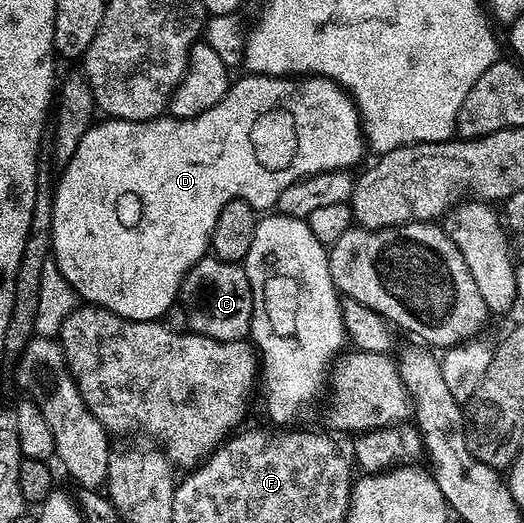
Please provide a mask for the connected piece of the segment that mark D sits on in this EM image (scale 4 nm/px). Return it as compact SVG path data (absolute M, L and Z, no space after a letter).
M243 74L239 81L232 83L227 89L225 98L217 102L209 110L197 114L188 120L176 120L170 114L156 116L153 120L117 120L103 118L92 123L89 130L77 142L77 150L73 150L73 158L62 165L60 176L53 188L53 230L51 231L51 256L55 265L65 274L69 286L73 286L76 297L80 301L96 308L107 308L126 320L159 320L166 317L172 304L176 303L179 288L189 270L198 260L208 255L211 247L213 226L217 226L217 214L225 210L225 206L234 200L248 200L255 209L271 210L279 203L281 190L293 186L297 181L318 172L337 172L351 170L351 167L365 153L365 137L363 122L359 119L359 111L351 95L337 82L327 76L256 76Z

